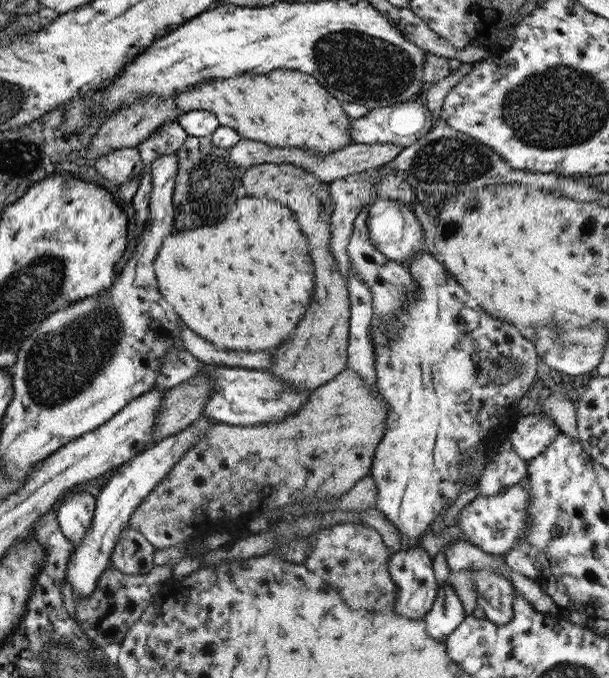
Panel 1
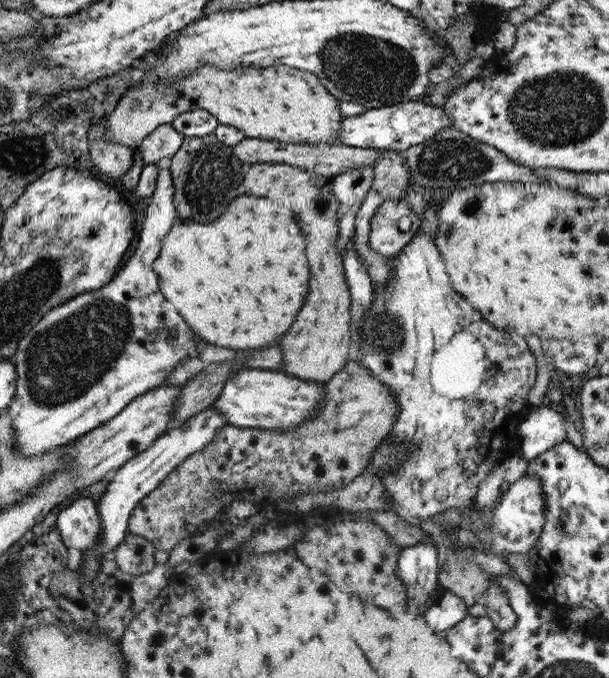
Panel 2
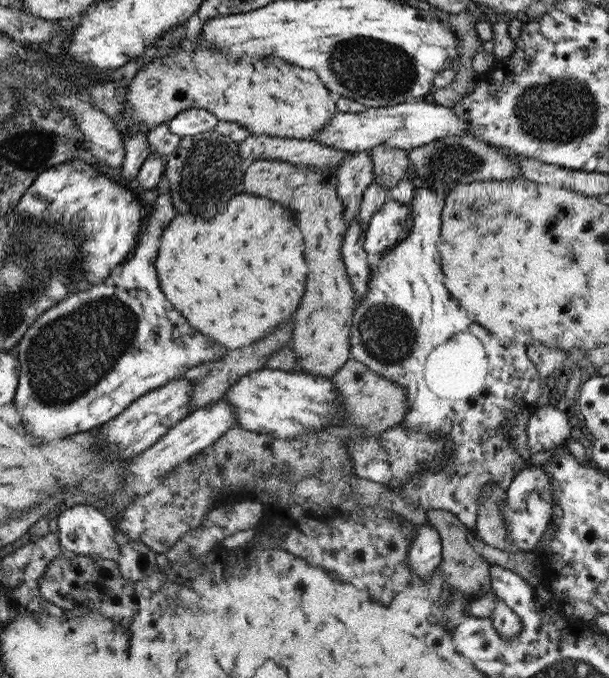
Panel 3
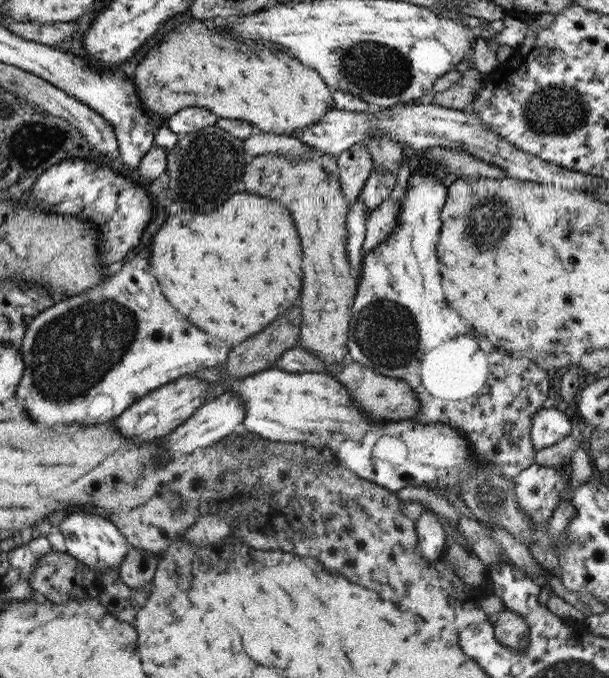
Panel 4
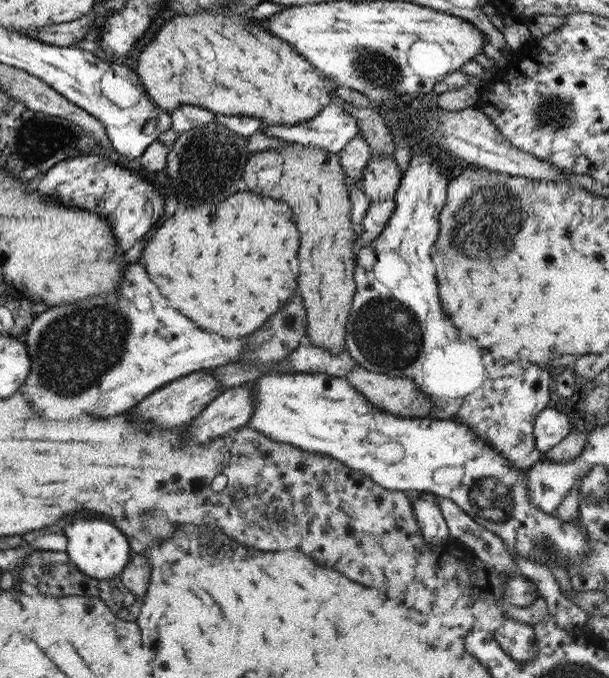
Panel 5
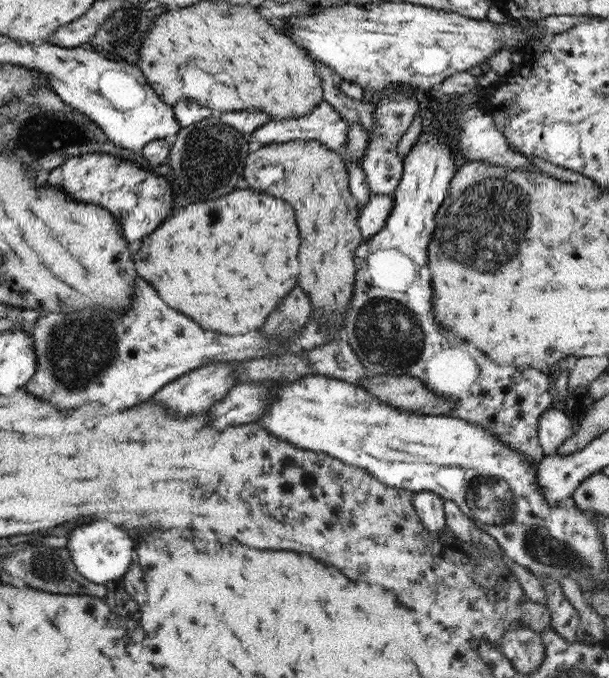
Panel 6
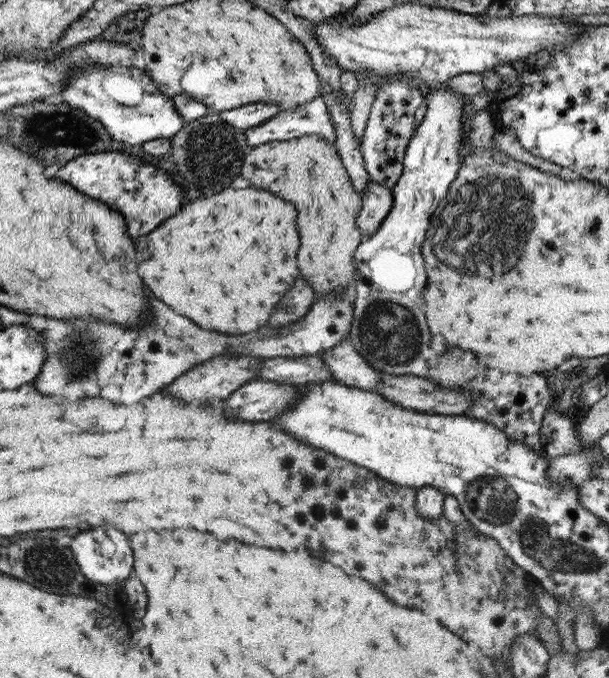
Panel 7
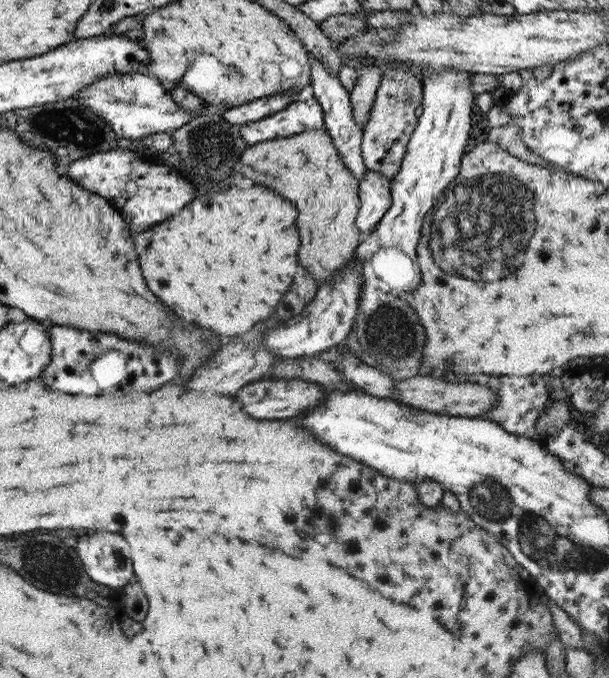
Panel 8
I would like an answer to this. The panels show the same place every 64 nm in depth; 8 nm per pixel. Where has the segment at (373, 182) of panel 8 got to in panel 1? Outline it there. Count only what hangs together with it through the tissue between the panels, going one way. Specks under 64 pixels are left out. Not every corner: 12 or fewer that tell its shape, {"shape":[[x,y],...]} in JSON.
{"shape":[[377,200],[367,208],[369,242],[403,263],[424,248],[410,204]]}

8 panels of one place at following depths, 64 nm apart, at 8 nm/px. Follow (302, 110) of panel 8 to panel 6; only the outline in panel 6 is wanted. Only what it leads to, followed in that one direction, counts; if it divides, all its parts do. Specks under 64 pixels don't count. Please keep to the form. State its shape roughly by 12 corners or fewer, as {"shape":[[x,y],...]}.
{"shape":[[329,103],[270,118],[248,142],[319,140],[340,152],[349,122]]}

